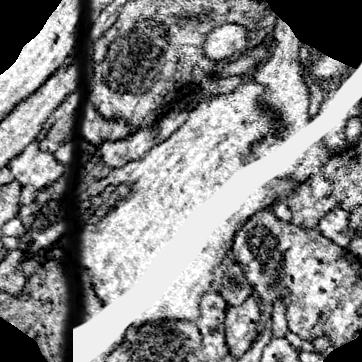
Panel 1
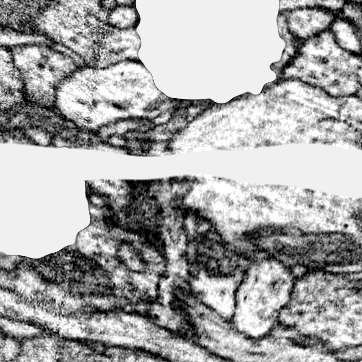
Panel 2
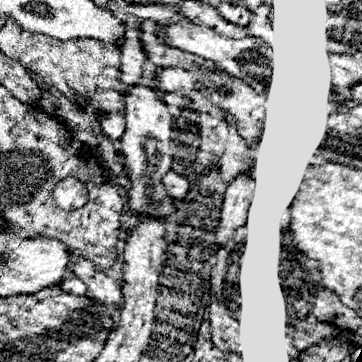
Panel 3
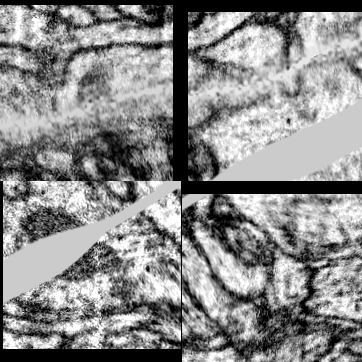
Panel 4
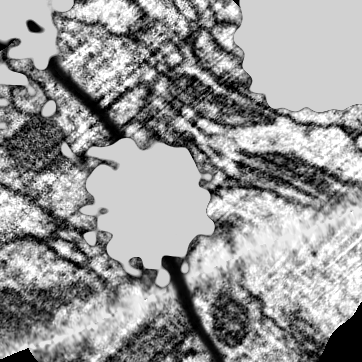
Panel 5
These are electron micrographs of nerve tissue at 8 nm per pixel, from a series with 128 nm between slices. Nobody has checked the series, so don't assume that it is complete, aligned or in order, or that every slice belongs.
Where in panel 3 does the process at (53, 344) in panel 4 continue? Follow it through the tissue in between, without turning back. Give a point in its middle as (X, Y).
(24, 155)

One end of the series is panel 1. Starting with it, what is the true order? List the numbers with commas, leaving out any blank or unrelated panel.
1, 2, 4, 5, 3

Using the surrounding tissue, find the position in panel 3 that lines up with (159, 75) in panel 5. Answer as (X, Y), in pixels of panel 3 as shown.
(129, 67)

